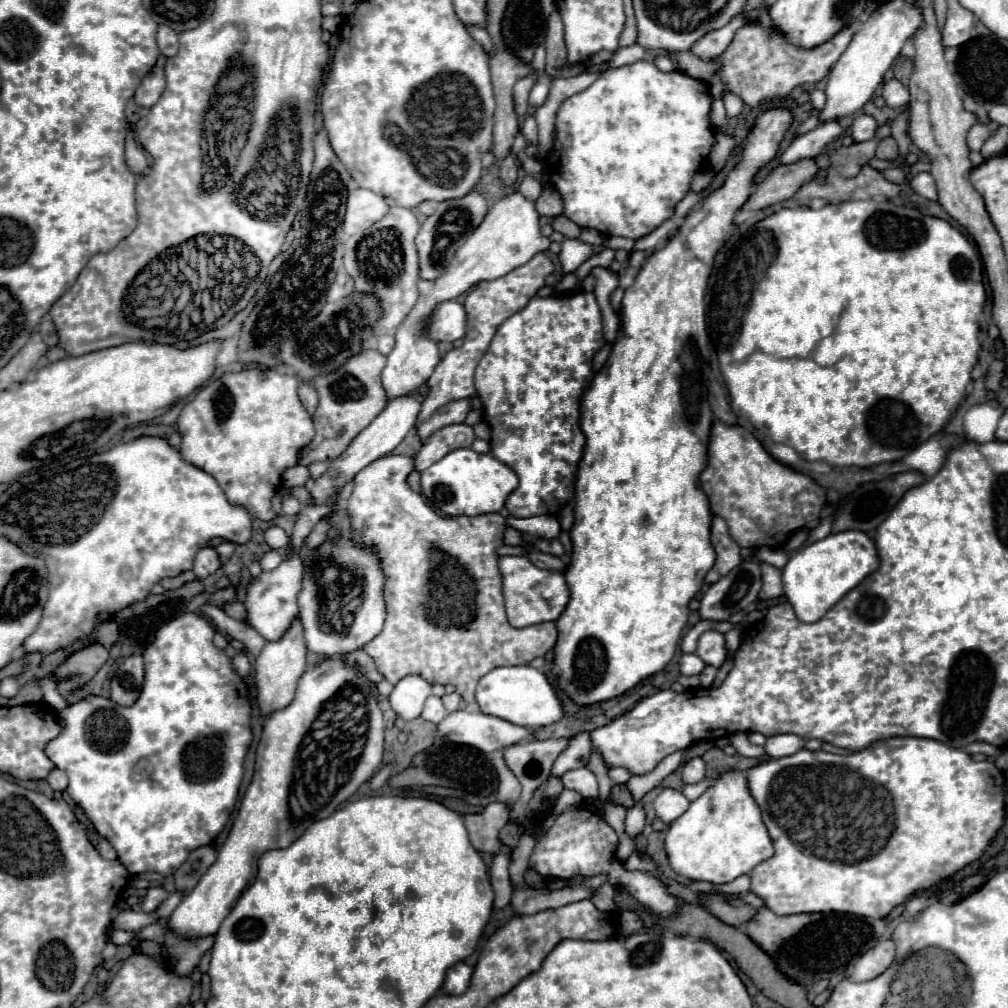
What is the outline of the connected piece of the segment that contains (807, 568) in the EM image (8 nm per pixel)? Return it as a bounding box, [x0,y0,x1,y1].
[782,531,878,623]

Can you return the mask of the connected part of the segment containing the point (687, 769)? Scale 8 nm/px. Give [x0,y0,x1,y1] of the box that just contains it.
[682,757,706,783]

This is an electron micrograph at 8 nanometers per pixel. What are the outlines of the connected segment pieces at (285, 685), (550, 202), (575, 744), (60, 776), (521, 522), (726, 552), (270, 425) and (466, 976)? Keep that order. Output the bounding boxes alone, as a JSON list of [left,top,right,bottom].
[[256,621,308,719],[536,185,564,219],[552,731,592,775],[48,769,68,791],[506,515,560,539],[704,517,740,585],[178,369,314,521],[444,963,472,995]]

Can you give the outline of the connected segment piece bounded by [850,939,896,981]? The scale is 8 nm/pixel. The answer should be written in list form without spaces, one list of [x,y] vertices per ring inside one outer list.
[[[892,939],[880,941],[858,959],[850,979],[854,981],[874,979],[894,963],[894,957],[896,957],[896,943]]]

